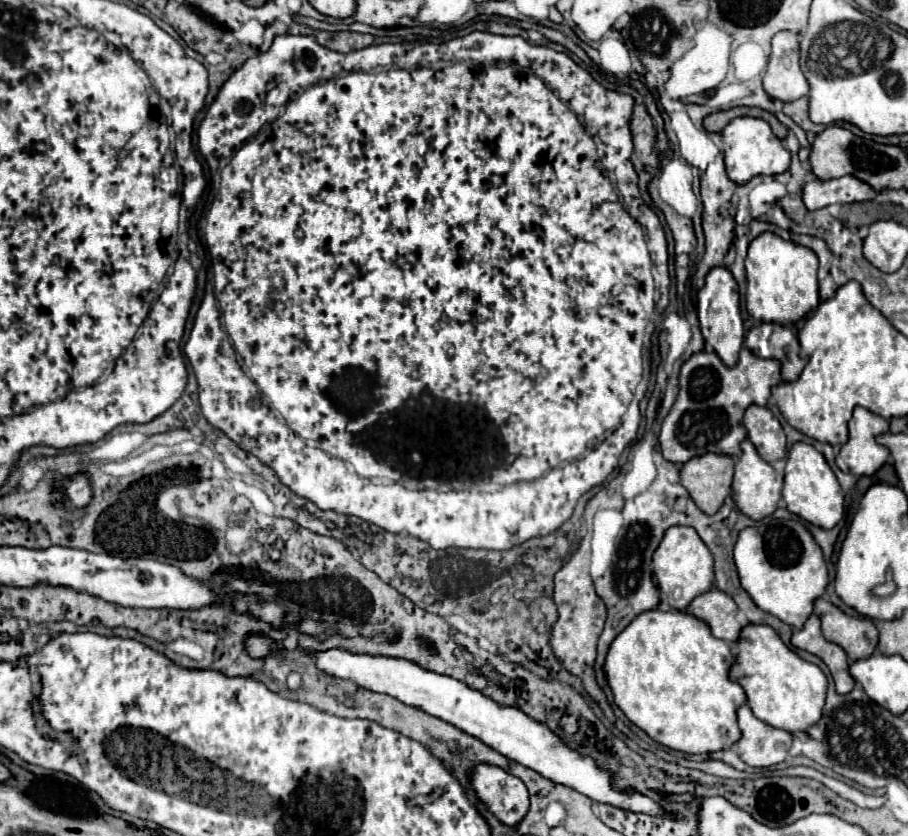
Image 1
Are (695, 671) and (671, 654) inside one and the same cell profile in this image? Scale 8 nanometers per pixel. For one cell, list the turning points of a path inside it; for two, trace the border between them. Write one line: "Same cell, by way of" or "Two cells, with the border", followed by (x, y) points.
Same cell, by way of (683, 664)

